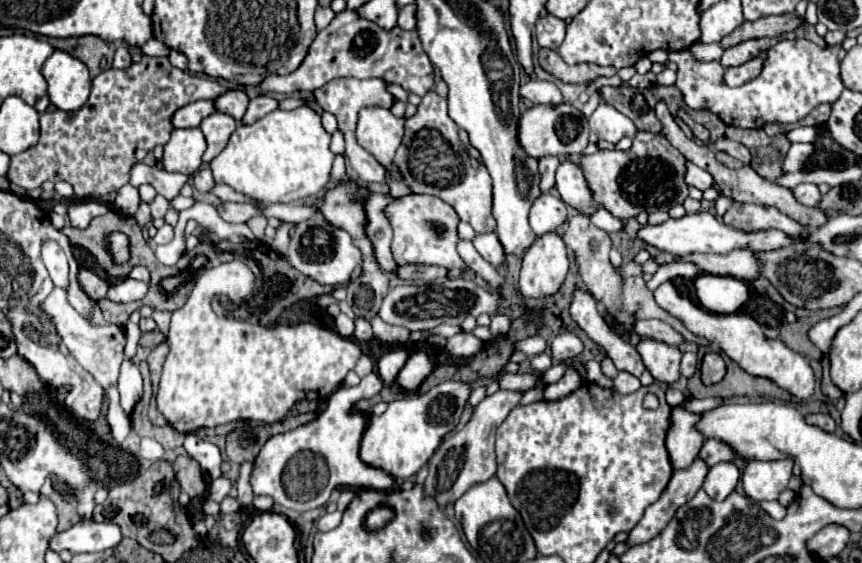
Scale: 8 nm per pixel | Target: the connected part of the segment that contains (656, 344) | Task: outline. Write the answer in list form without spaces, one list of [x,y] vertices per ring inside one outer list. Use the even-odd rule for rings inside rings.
[[[643,338],[637,344],[637,350],[643,358],[643,364],[647,366],[649,374],[657,382],[671,384],[679,378],[679,362],[681,362],[681,350],[677,346],[669,346],[665,342]]]

